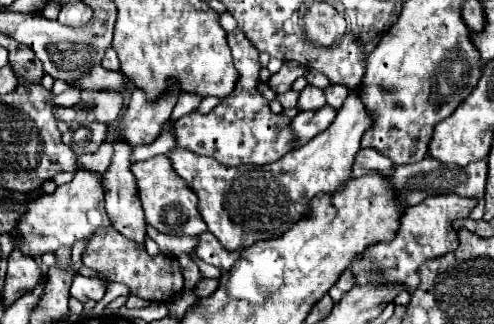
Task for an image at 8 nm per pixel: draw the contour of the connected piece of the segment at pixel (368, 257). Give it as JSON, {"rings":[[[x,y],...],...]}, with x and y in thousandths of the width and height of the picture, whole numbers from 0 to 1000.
{"rings":[[[925,599],[866,605],[854,630],[830,636],[818,648],[810,673],[810,698],[789,747],[749,753],[725,796],[713,802],[709,840],[717,852],[717,877],[810,877],[834,907],[846,883],[846,821],[862,802],[899,790],[927,765],[927,722],[915,704],[915,679],[931,660],[931,673],[951,667],[964,636],[960,611],[943,611]]]}

